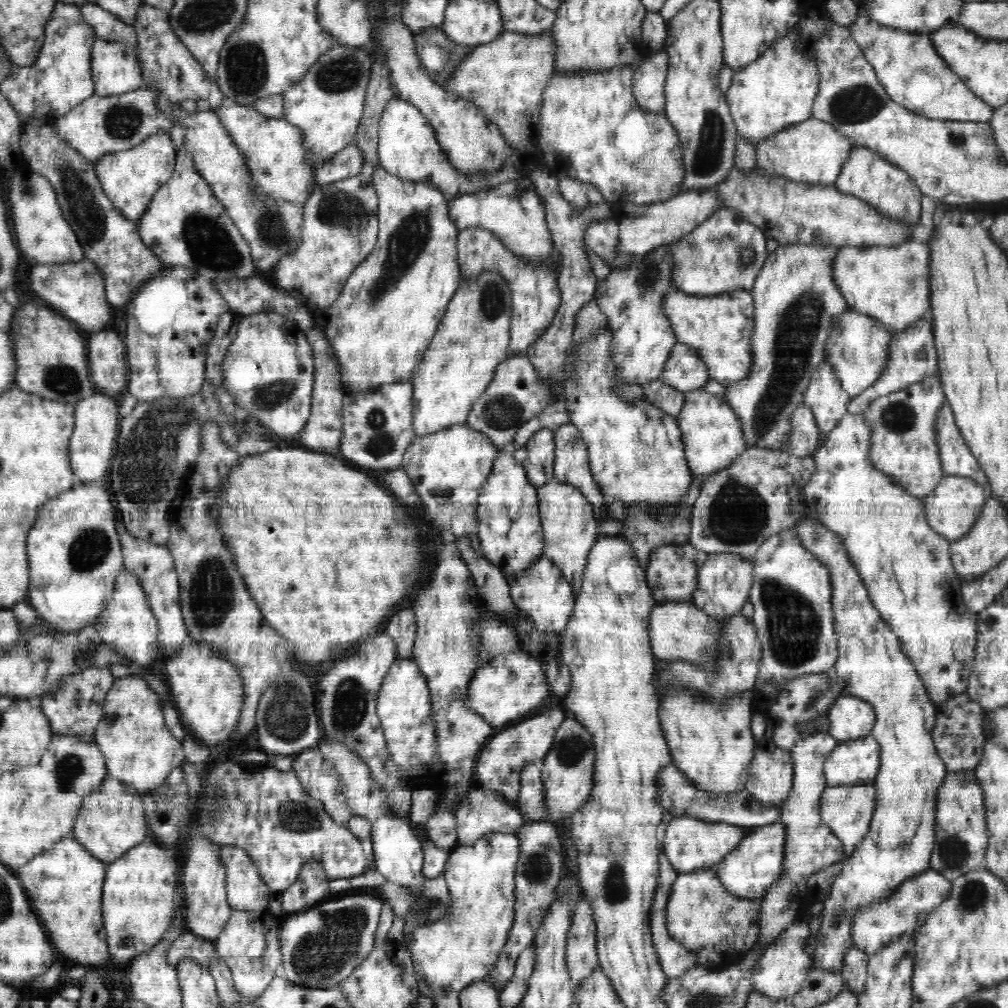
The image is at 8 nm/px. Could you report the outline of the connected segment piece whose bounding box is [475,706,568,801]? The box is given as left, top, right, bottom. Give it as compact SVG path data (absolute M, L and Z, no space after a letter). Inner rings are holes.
M552 706L541 714L532 714L528 719L500 731L490 738L479 752L475 770L478 776L477 787L493 790L508 800L517 800L520 793L520 772L524 766L542 760L554 742L557 730L568 716L558 706Z

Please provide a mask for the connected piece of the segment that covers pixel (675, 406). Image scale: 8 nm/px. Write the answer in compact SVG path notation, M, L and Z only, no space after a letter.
M657 379L642 386L643 397L664 413L676 418L684 407L685 392L681 392Z

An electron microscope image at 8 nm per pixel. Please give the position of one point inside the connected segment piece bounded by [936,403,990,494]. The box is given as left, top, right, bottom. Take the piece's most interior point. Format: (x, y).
(955, 455)

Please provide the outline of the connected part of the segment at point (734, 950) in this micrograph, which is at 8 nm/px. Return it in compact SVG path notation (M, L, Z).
M706 868L688 874L679 874L672 886L668 898L666 924L670 936L686 947L692 955L696 955L696 966L704 966L712 972L720 972L731 964L738 964L743 957L752 949L760 934L760 914L763 904L762 898L746 900L736 897L721 885L715 868Z

